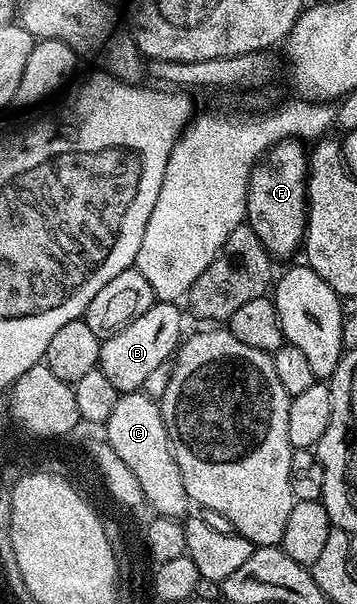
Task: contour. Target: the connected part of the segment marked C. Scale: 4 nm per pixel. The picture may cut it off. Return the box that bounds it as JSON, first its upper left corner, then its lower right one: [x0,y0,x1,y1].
[105,394,189,519]

